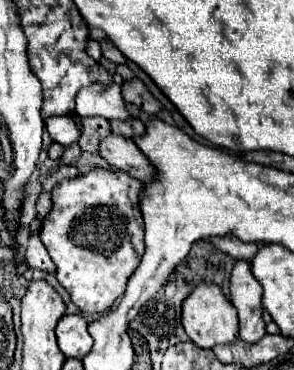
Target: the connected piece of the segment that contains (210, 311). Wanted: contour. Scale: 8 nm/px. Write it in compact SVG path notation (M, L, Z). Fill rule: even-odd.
M200 283L182 303L182 327L198 347L212 349L220 343L232 343L238 337L238 315L218 285Z

